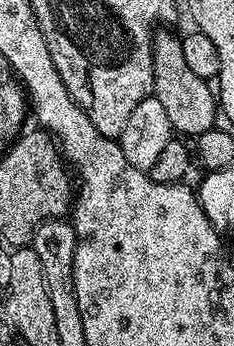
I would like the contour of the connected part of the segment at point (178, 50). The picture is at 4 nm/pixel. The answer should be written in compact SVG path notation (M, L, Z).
M155 31L150 45L152 46L153 93L167 111L171 129L179 135L197 138L215 127L218 113L217 95L211 83L197 77L184 58L184 46L181 39L170 32Z

